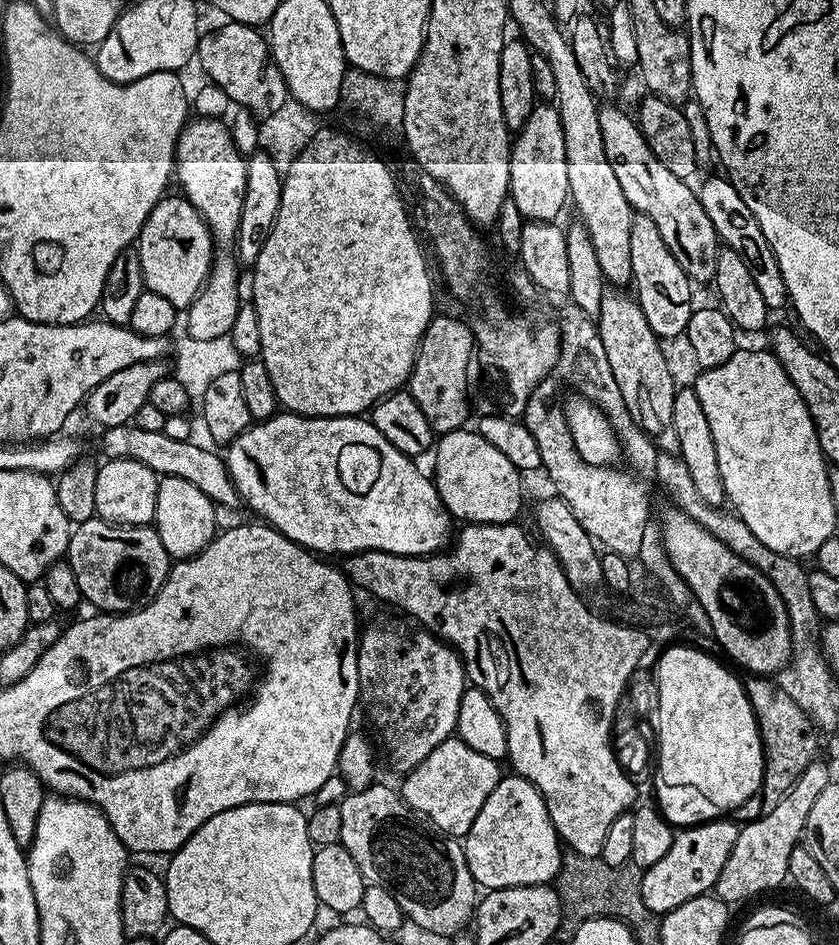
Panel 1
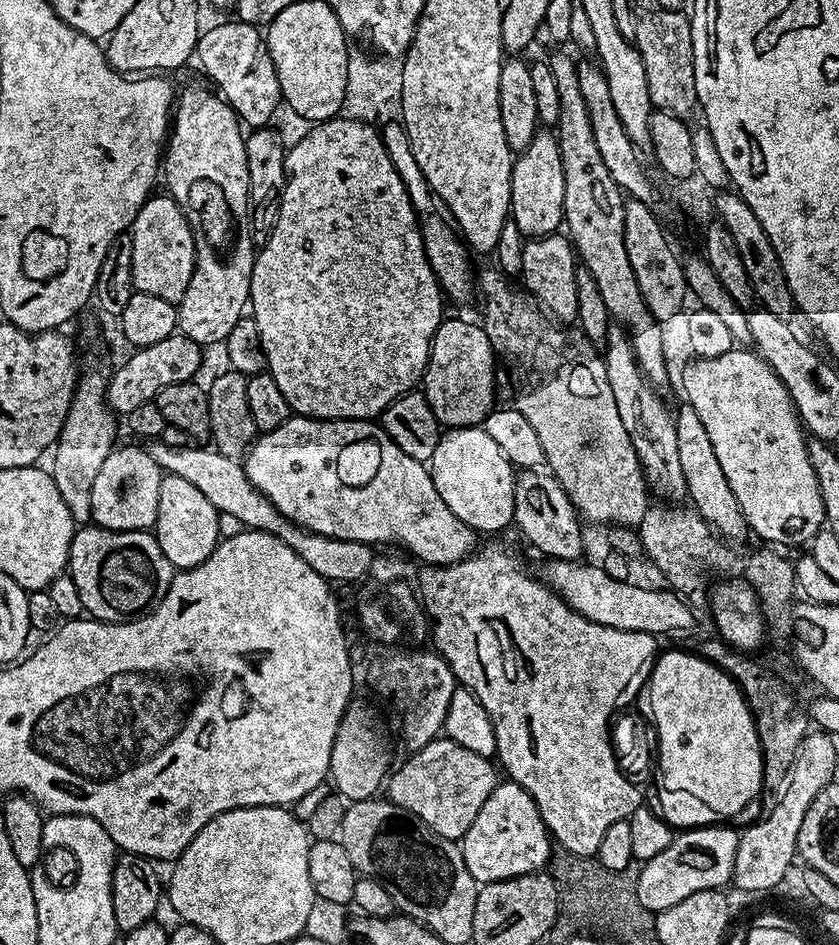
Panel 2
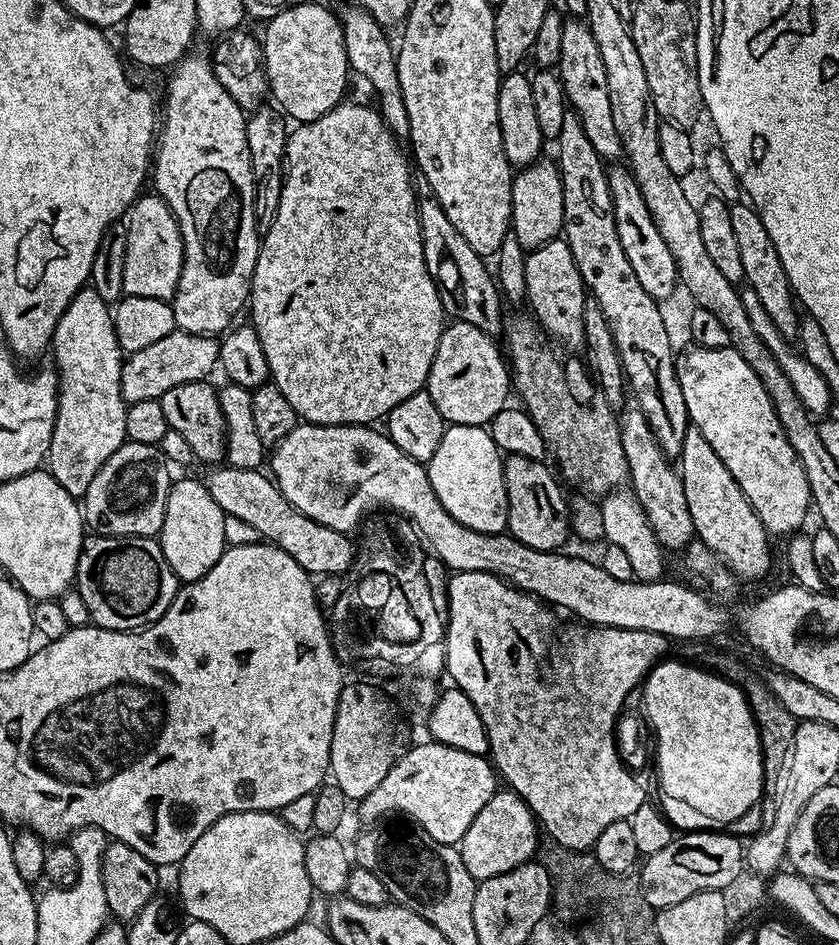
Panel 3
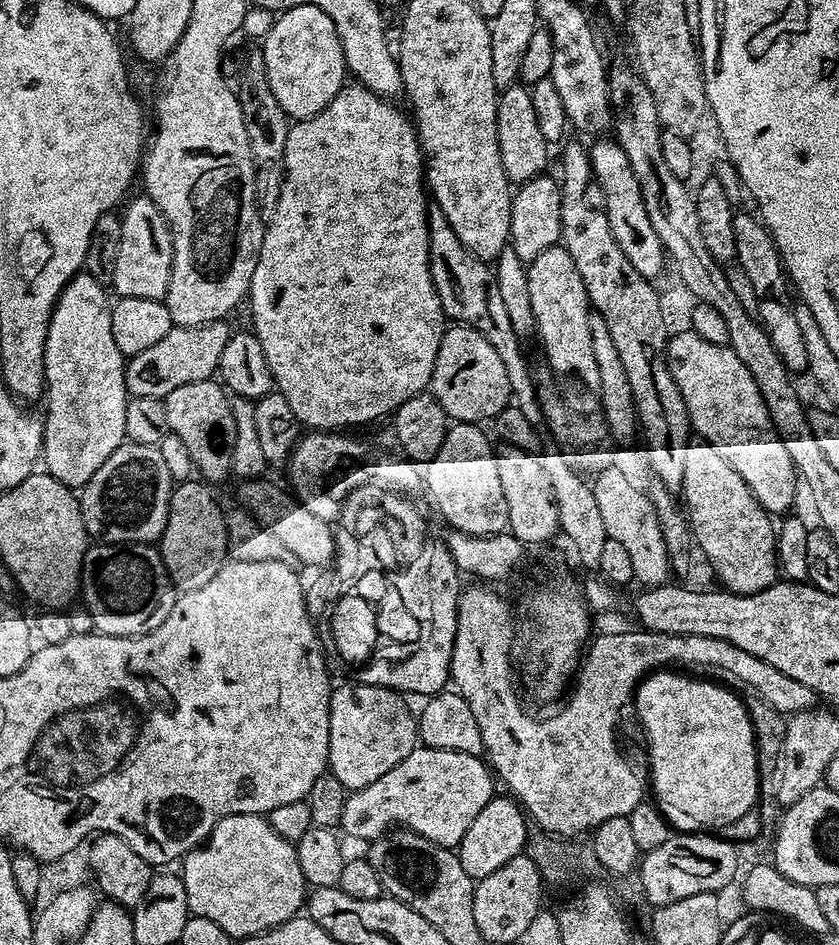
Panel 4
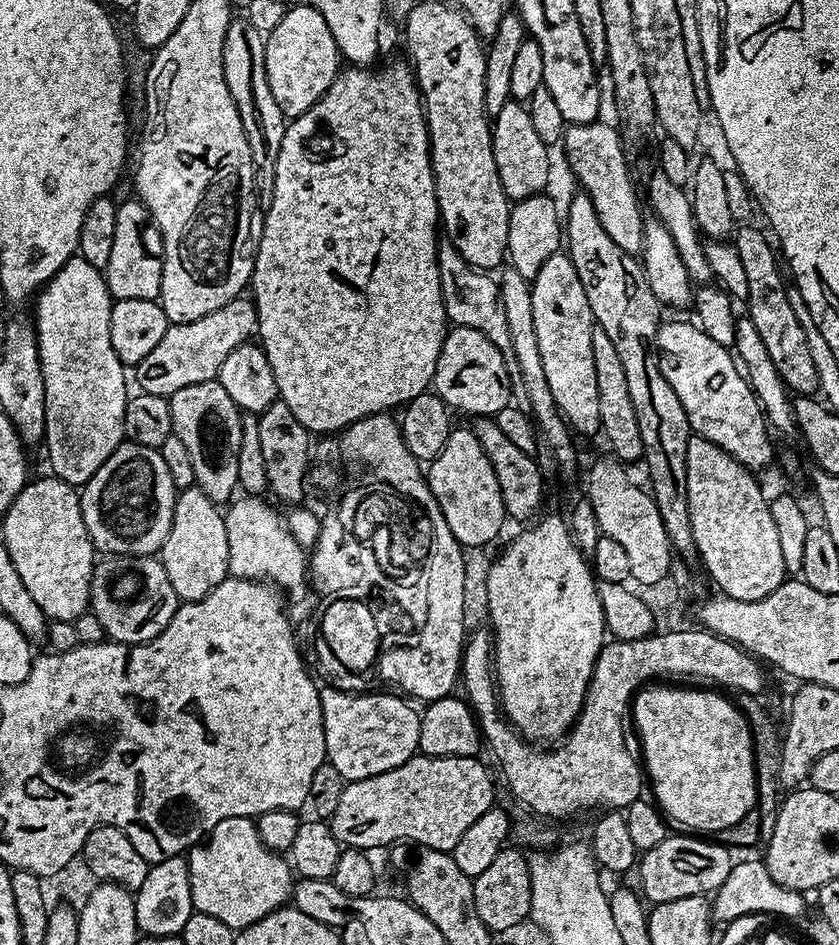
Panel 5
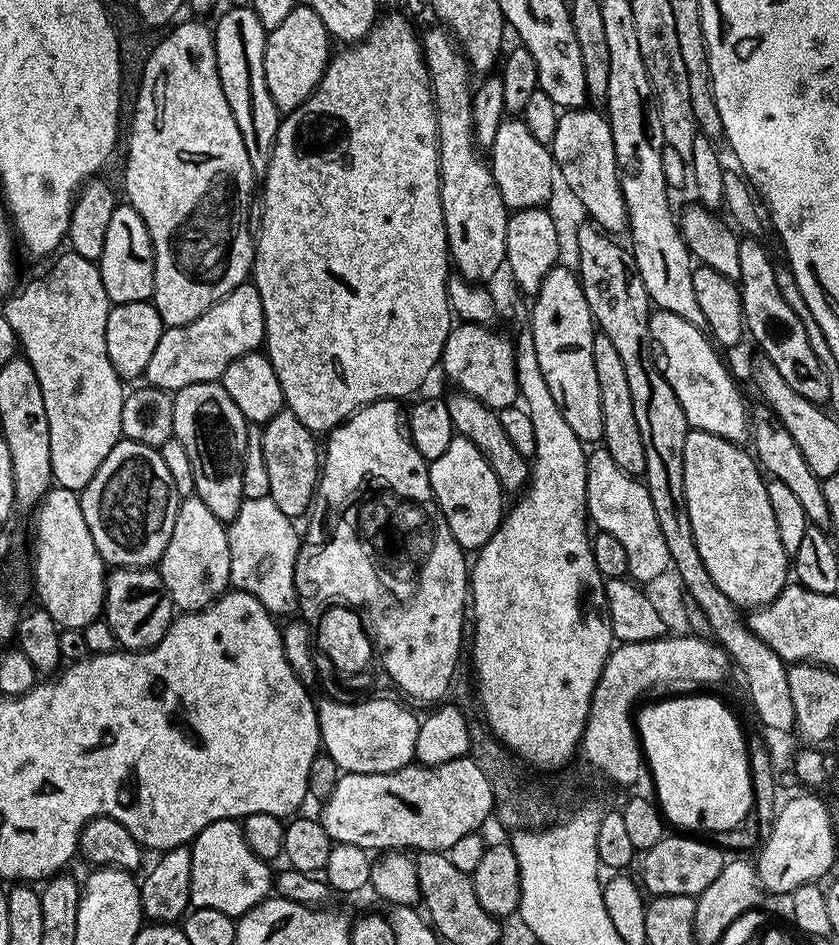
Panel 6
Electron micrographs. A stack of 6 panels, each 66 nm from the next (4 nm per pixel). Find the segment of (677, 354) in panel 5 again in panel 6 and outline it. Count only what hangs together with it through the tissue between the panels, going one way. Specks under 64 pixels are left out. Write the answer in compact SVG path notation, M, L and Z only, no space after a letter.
M653 311L648 321L650 341L658 353L666 382L670 382L670 390L674 390L682 406L682 414L686 414L689 429L718 434L718 438L727 440L747 441L750 436L750 408L747 403L744 405L744 396L735 378L728 373L717 345L701 329L686 322L686 318L678 318L678 314L673 312Z

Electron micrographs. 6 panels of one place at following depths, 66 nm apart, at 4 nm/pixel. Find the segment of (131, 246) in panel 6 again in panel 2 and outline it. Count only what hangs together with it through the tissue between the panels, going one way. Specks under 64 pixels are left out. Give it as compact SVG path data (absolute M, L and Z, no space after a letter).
M167 194L149 196L134 218L130 235L133 289L142 294L154 294L154 298L166 298L166 302L179 306L194 274L196 243L192 227L188 225L176 199Z

